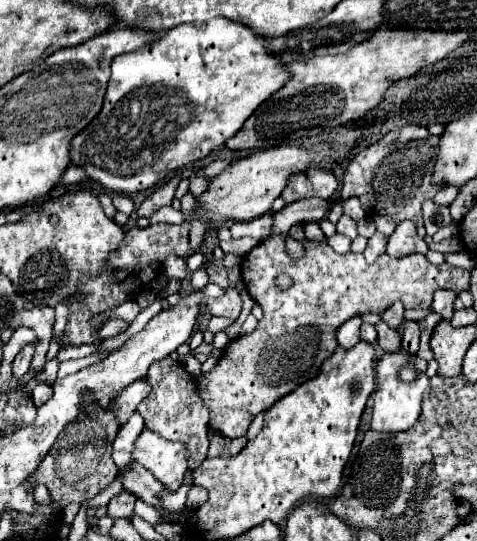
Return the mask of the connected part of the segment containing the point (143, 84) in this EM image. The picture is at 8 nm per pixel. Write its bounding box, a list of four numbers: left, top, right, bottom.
[70,18,290,194]

